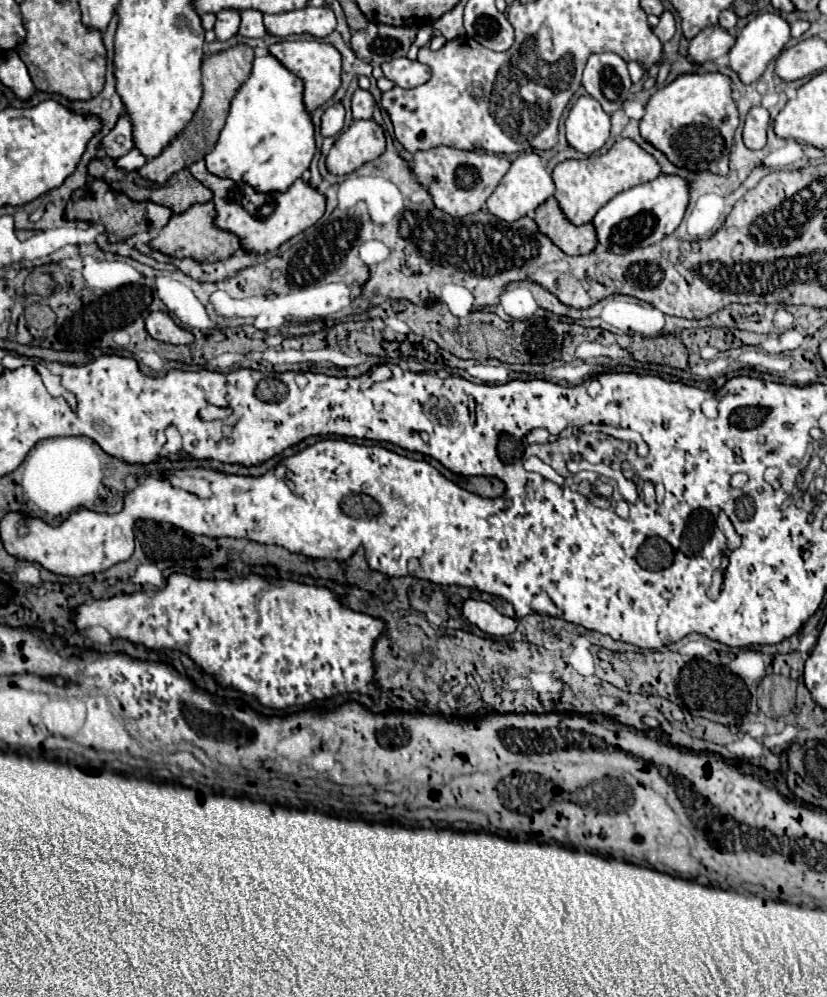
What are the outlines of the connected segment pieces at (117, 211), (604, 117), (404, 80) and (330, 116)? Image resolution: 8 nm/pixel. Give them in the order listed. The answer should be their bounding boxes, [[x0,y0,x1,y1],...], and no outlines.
[[70,178,172,242],[566,96,610,154],[382,58,430,88],[320,102,346,136]]

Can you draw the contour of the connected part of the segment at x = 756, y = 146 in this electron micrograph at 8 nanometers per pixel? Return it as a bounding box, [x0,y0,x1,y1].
[744,106,770,150]

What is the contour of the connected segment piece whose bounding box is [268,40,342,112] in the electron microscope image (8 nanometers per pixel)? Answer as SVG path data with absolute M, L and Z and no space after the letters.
M282 40L268 48L290 72L294 72L304 82L304 102L306 110L314 112L318 106L328 102L336 90L340 88L340 72L342 72L342 56L340 52L326 42L318 40Z

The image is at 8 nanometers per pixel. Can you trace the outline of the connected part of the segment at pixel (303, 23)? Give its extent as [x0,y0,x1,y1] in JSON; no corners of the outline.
[264,6,336,38]

